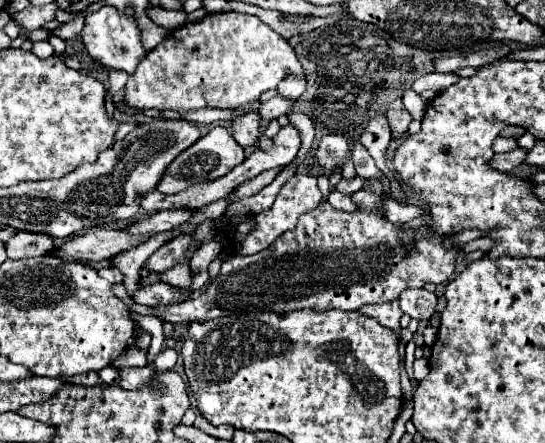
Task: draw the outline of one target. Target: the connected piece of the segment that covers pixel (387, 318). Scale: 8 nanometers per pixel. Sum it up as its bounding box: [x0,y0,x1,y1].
[358,300,402,330]

